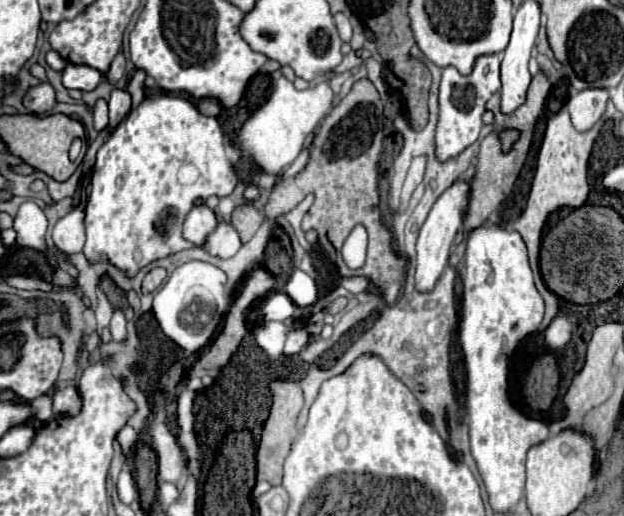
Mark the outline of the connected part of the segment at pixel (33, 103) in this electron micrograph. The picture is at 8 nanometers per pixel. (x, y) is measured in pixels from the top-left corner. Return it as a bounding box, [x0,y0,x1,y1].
[23,83,57,115]

